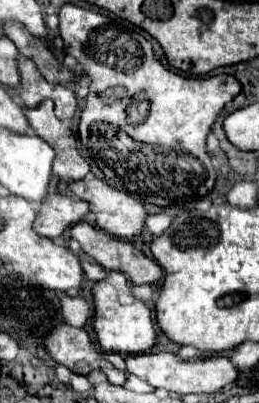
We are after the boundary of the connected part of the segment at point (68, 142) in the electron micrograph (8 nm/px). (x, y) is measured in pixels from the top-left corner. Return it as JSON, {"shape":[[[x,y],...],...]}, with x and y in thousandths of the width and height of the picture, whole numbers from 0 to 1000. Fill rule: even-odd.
{"shape":[[[162,251],[162,261],[131,270],[93,270],[93,280],[124,325],[216,375],[201,424],[239,459],[278,444],[317,444],[347,429],[340,395],[301,375],[301,340],[208,285],[201,251]]]}

